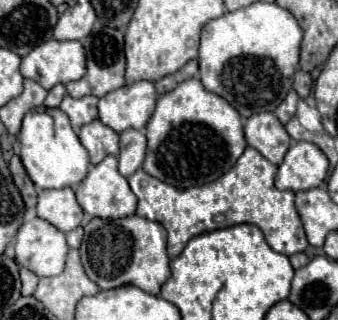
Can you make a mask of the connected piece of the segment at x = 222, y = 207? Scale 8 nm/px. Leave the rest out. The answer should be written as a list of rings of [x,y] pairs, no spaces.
[[[246,147],[242,157],[236,161],[236,165],[224,173],[220,179],[190,187],[190,189],[178,189],[172,187],[146,171],[136,171],[128,177],[130,189],[138,197],[138,215],[146,217],[150,221],[160,221],[160,225],[168,231],[168,255],[170,259],[178,257],[186,243],[206,231],[214,231],[232,227],[242,223],[252,223],[262,229],[268,245],[282,253],[282,255],[294,255],[308,247],[308,239],[304,235],[304,225],[300,221],[300,215],[294,207],[294,193],[292,191],[280,191],[274,187],[274,175],[276,165],[270,163],[266,157],[262,157],[256,149]]]

